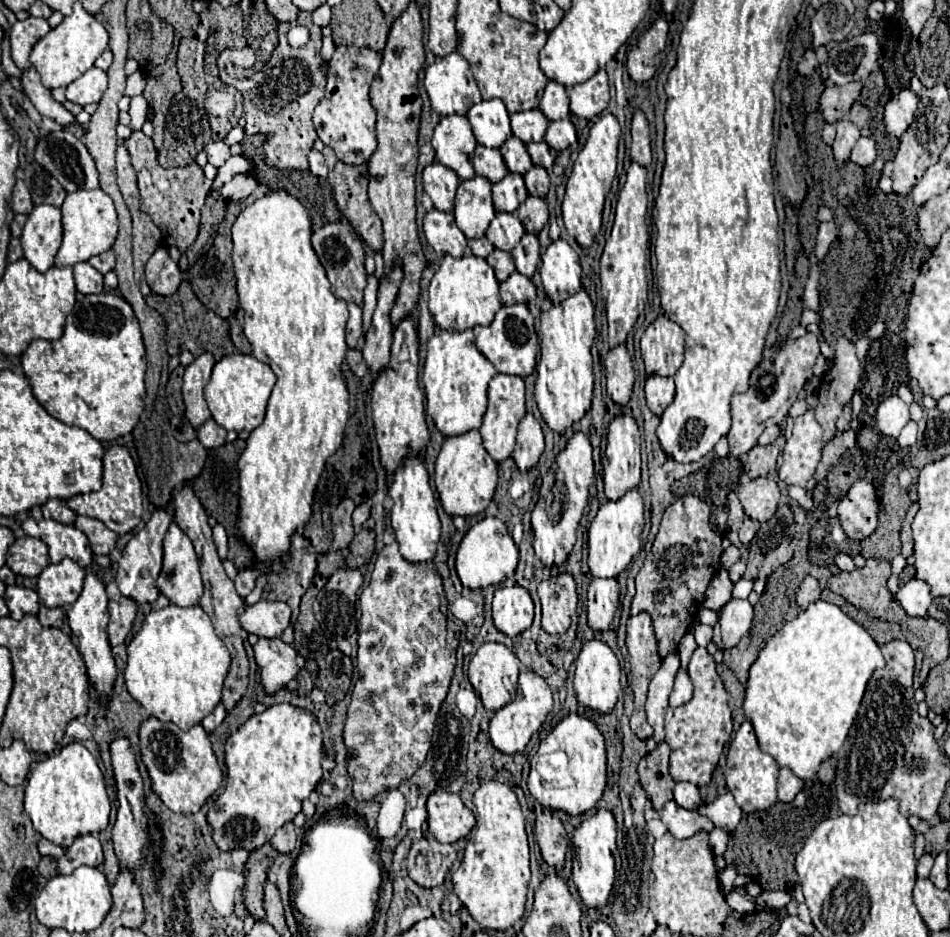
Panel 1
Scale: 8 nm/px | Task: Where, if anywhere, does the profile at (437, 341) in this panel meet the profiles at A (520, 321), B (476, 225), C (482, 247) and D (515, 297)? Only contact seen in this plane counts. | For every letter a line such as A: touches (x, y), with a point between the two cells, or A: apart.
A: touches (482, 353)
B: apart
C: apart
D: apart

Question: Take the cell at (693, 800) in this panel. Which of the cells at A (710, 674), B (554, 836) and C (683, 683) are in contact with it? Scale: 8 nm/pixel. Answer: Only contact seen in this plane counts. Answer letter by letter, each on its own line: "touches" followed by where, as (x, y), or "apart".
A: touches (689, 781)
B: apart
C: apart

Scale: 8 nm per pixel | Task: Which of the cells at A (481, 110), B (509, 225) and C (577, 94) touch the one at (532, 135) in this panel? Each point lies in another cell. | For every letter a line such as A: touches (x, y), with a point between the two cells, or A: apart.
A: touches (509, 125)
B: apart
C: apart

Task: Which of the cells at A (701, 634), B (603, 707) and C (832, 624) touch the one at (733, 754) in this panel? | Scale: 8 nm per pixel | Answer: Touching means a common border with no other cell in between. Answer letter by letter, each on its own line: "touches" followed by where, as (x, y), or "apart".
A: apart
B: apart
C: touches (758, 743)

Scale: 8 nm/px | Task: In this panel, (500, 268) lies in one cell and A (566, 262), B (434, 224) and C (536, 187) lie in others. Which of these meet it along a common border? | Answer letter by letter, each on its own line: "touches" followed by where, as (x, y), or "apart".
A: apart
B: apart
C: apart

